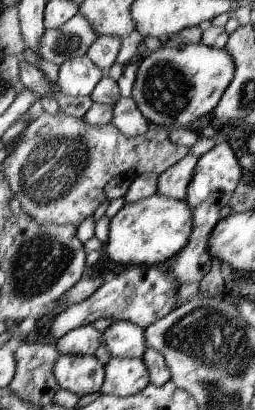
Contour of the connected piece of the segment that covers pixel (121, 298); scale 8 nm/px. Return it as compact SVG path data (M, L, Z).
M126 266L119 272L110 272L97 290L81 302L65 307L56 314L49 327L49 337L53 340L71 329L91 324L100 318L113 318L115 321L131 321L144 329L177 306L177 284L165 267Z

